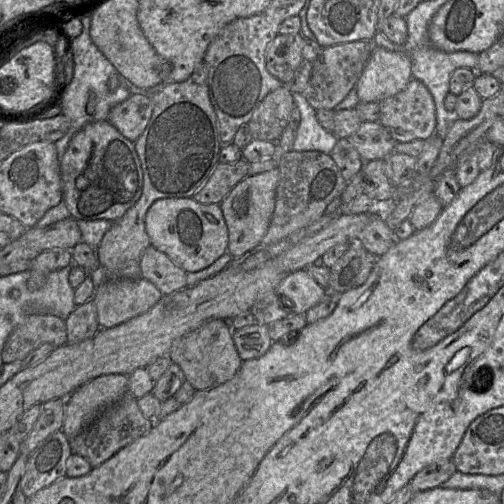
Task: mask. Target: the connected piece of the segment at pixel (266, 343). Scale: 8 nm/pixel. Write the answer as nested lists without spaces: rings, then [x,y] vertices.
[[[258,323],[236,329],[232,338],[242,361],[263,356],[272,344],[268,327]]]

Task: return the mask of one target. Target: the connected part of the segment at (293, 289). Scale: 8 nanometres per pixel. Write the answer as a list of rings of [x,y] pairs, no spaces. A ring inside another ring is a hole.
[[[305,269],[287,274],[277,288],[281,303],[294,314],[306,314],[322,301],[326,292]]]

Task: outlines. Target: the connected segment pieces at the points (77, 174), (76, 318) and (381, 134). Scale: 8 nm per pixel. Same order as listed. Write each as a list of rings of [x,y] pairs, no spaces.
[[[108,120],[86,124],[71,139],[67,150],[60,159],[63,199],[72,218],[75,220],[120,219],[141,197],[143,171],[134,142],[124,137]]]
[[[92,299],[75,309],[65,320],[67,343],[76,344],[92,337],[101,328],[97,319],[97,310]]]
[[[363,121],[348,139],[365,162],[386,159],[395,151],[397,144],[391,133],[379,121]]]

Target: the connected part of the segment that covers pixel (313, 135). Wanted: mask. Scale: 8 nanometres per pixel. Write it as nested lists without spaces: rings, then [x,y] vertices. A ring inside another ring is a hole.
[[[294,92],[292,97],[301,115],[292,150],[297,152],[319,151],[330,154],[339,139],[319,124],[316,110],[308,103],[303,94]]]

